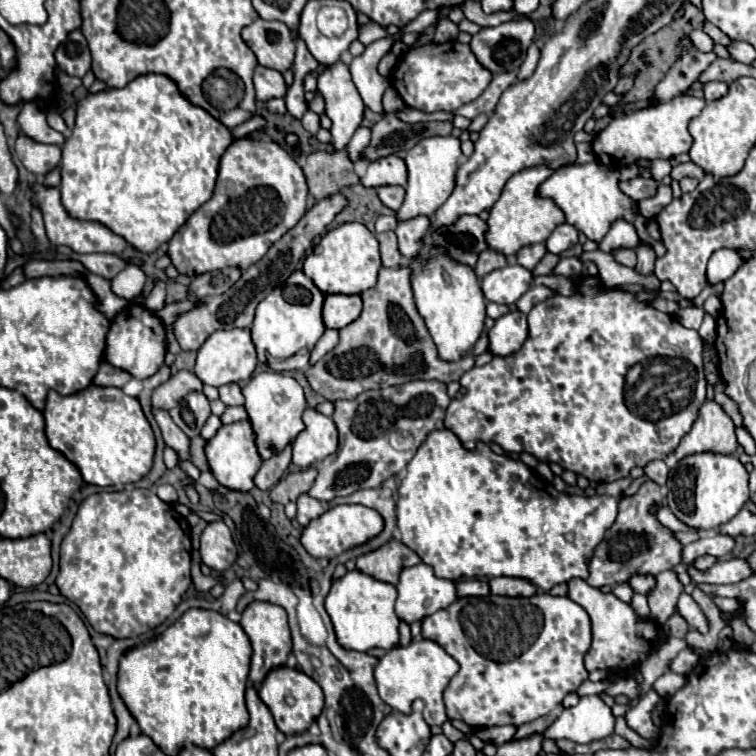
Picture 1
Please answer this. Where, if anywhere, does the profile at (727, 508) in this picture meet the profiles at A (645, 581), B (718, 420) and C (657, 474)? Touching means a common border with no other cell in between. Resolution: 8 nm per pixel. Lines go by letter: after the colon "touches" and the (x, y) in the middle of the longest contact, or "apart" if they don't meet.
A: apart
B: touches (705, 451)
C: touches (666, 479)

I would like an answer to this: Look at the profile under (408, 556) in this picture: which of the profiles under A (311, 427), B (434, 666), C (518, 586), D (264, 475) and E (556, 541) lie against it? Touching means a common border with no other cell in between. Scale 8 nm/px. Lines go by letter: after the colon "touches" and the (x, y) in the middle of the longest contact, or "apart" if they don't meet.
A: apart
B: apart
C: apart
D: apart
E: touches (411, 549)

